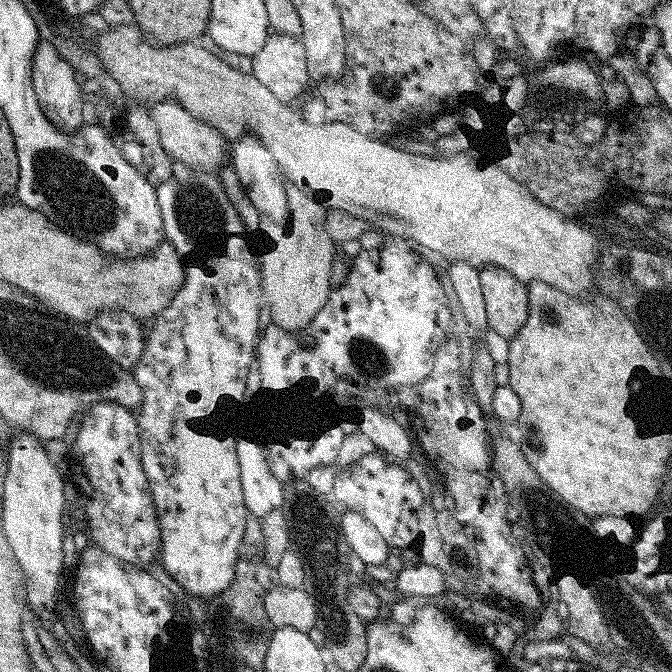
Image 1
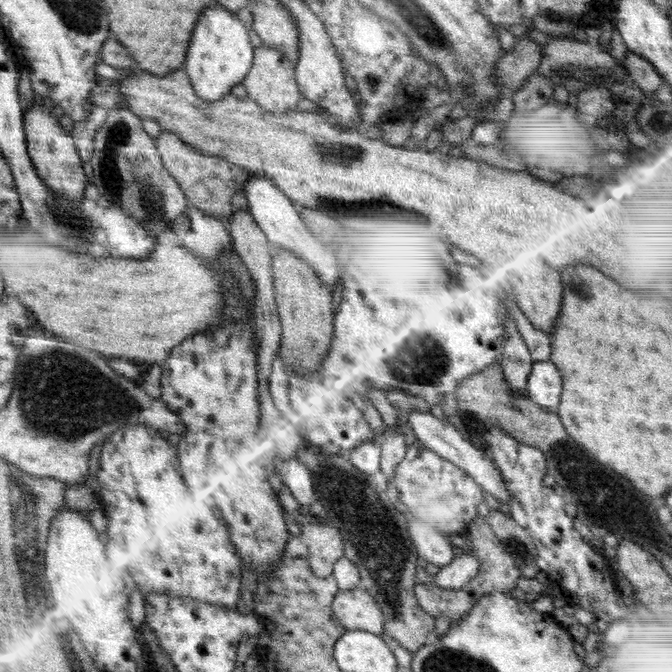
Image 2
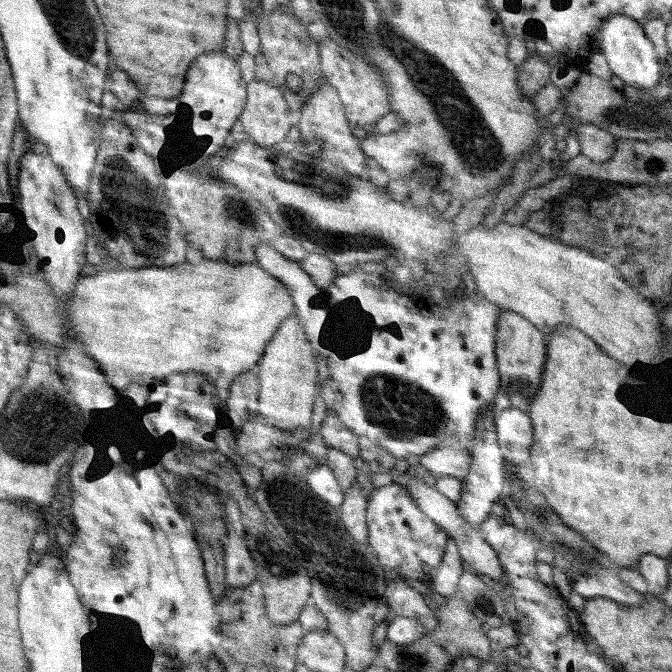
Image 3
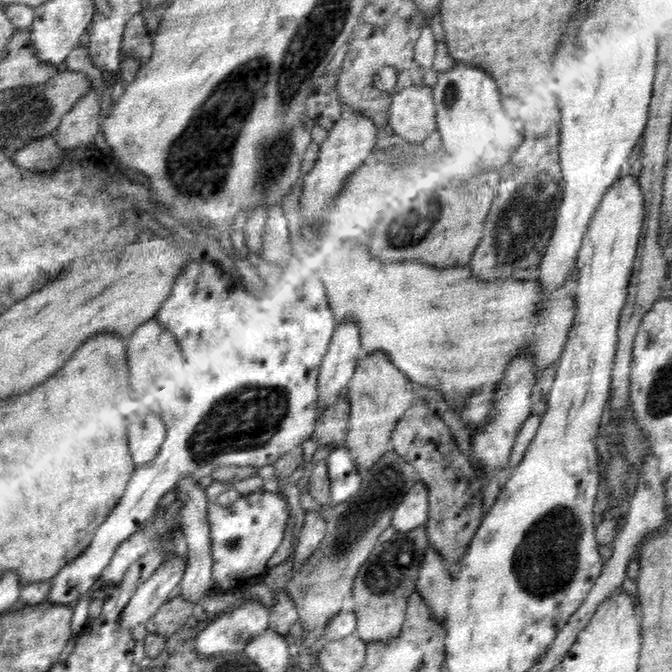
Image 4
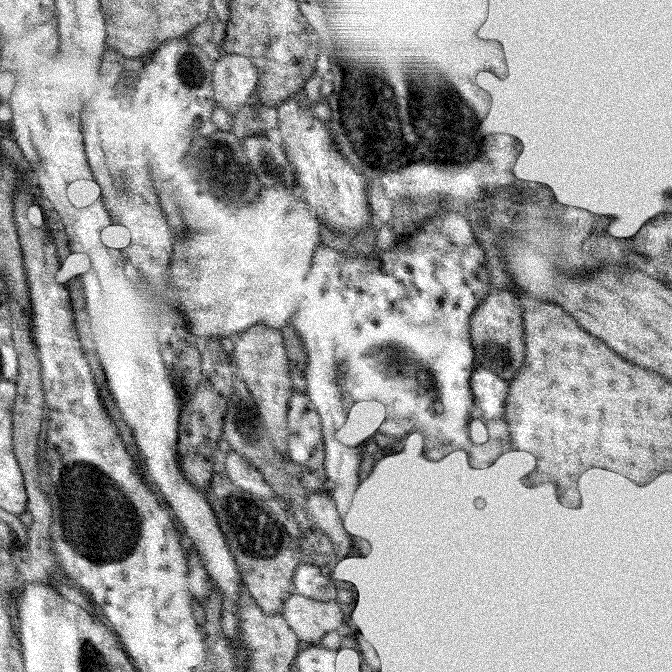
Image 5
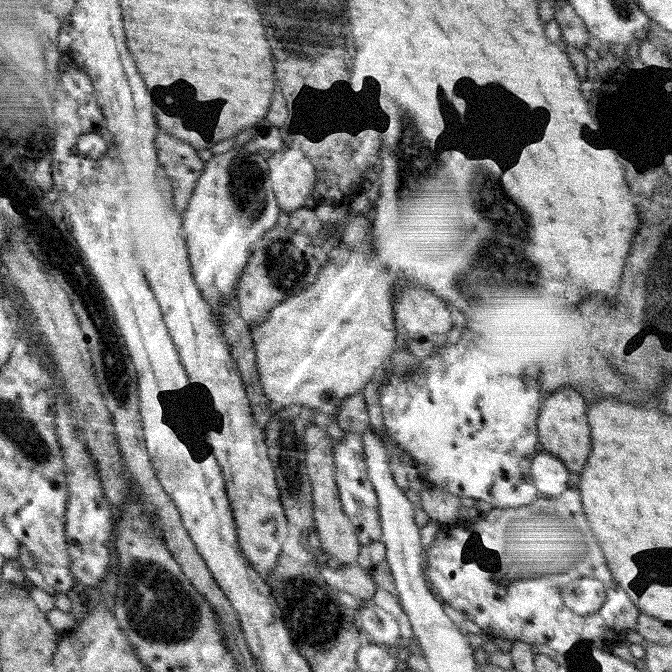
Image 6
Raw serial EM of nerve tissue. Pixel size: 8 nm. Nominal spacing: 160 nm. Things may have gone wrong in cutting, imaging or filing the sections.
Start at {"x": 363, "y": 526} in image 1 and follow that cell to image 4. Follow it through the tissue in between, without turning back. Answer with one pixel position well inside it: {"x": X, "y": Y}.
{"x": 231, "y": 632}

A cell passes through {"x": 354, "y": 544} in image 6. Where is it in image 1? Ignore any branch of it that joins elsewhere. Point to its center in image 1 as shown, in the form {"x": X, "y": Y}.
{"x": 296, "y": 255}

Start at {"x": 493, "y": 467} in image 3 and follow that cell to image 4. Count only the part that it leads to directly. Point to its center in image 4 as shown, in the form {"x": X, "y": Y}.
{"x": 192, "y": 518}

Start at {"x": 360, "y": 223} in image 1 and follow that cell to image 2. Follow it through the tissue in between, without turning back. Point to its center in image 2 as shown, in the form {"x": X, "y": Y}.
{"x": 329, "y": 230}

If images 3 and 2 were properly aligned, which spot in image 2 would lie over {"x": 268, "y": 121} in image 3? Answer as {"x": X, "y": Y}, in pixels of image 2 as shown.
{"x": 276, "y": 91}

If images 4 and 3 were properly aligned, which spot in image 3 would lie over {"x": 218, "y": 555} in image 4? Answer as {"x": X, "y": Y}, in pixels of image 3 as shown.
{"x": 446, "y": 550}

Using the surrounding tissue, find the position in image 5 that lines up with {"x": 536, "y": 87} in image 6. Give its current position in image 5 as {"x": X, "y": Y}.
{"x": 483, "y": 4}

